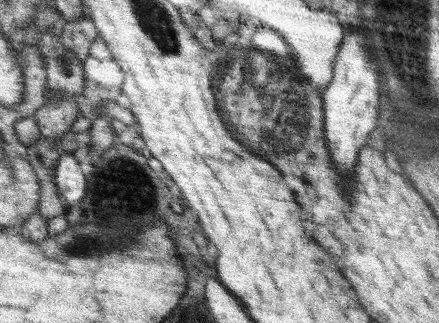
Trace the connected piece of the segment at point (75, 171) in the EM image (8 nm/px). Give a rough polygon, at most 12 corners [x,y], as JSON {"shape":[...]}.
{"shape":[[73,154],[62,155],[55,184],[65,205],[79,204],[88,179]]}

